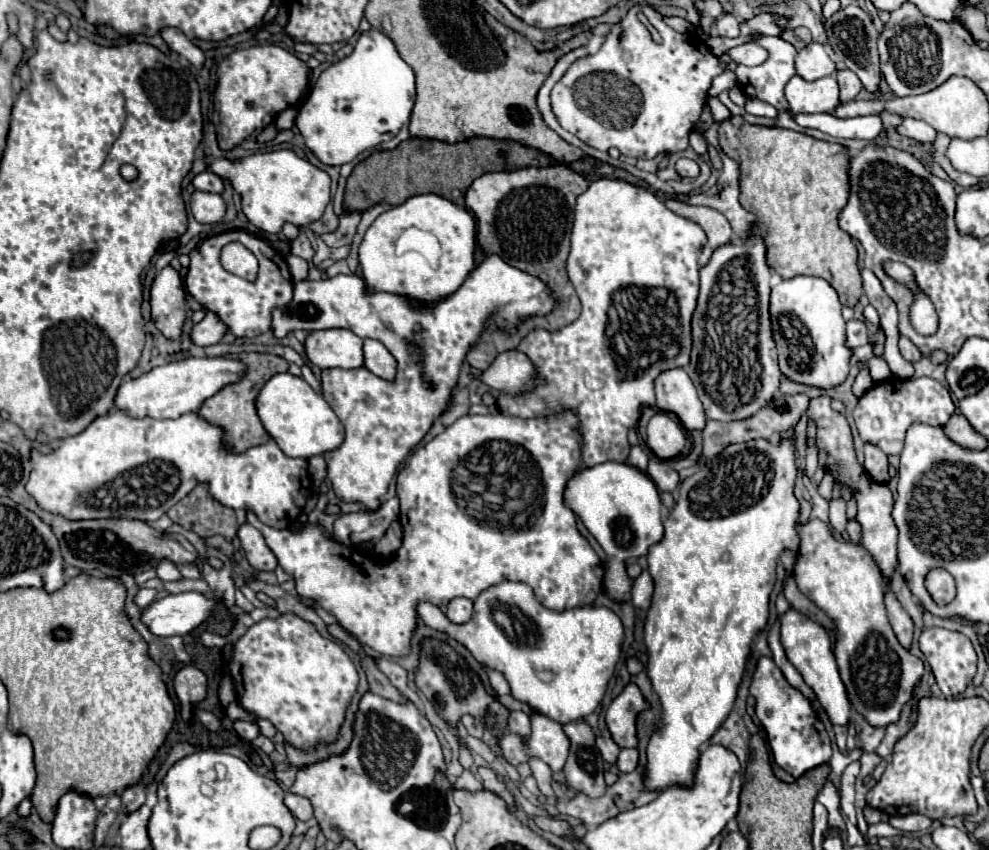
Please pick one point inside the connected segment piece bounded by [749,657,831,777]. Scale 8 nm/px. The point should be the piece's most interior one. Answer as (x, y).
(798, 740)

